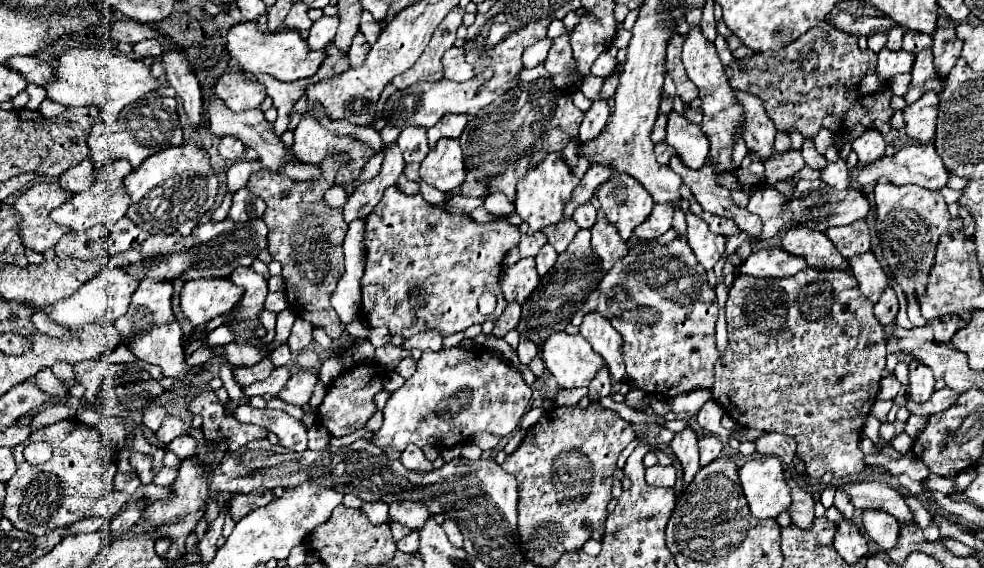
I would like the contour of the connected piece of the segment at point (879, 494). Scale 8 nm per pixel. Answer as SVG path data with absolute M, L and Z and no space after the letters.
M858 481L858 483L844 483L844 485L840 485L840 489L850 495L851 501L857 509L884 509L902 523L912 521L912 513L908 509L904 497L884 483Z

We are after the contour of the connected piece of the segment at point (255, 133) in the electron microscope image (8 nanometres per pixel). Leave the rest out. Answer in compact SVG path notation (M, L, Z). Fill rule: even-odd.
M214 97L210 101L210 107L208 107L208 115L210 115L210 129L214 135L234 135L234 137L240 137L244 139L246 147L254 147L260 155L260 161L266 169L274 169L278 173L284 173L286 177L292 177L296 181L312 181L312 179L318 179L320 177L320 167L318 165L312 165L312 163L300 163L296 161L294 163L294 155L292 151L288 151L284 147L284 143L280 141L280 137L274 135L272 131L272 123L268 123L262 115L260 109L252 109L252 111L242 111L242 113L234 113L234 111L228 111L224 107L224 103Z

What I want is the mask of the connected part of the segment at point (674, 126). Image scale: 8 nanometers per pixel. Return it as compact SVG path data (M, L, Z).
M672 111L668 119L666 143L678 151L680 159L690 169L702 167L706 163L708 149L710 149L708 137L704 135L704 131L700 131L700 125L690 123L684 115L676 111Z

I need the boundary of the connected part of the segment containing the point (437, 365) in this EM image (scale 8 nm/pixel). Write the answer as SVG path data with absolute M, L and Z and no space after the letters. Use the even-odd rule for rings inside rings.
M474 345L474 347L470 347L470 349L466 349L466 347L450 347L450 349L440 349L440 351L430 351L430 349L426 349L426 351L422 353L420 361L418 361L416 373L414 373L398 391L394 391L392 397L388 399L388 403L386 403L386 407L384 407L384 425L382 425L380 431L374 433L374 441L372 441L372 443L378 445L380 449L394 447L394 449L398 449L398 451L404 451L410 443L414 443L414 445L418 445L418 447L438 445L440 449L454 447L454 445L462 445L462 443L466 443L466 441L468 441L474 433L478 433L478 431L488 431L488 433L498 435L498 437L506 437L506 435L510 435L512 431L518 429L522 415L524 415L524 413L528 411L528 407L530 407L530 397L532 397L532 389L524 383L524 379L520 377L520 373L518 373L510 363L506 365L504 359L496 357L494 353L490 353L490 351L488 351L486 347L482 347L482 345Z

